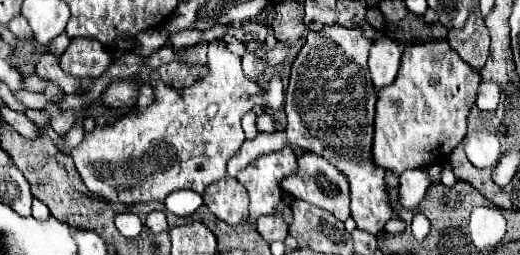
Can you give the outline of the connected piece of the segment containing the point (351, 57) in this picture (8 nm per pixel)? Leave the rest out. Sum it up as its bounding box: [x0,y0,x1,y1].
[285,24,395,236]

